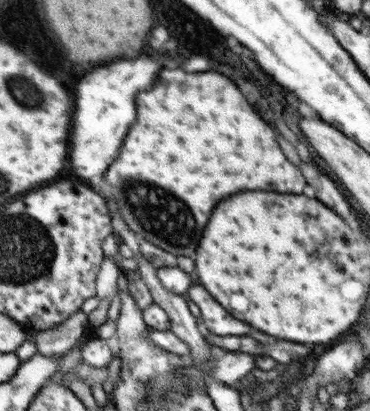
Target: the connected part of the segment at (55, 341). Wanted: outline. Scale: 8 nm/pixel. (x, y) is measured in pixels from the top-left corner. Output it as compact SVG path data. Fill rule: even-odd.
M78 310L58 327L37 331L32 338L35 341L38 353L51 356L66 354L77 343L88 329L88 316Z

